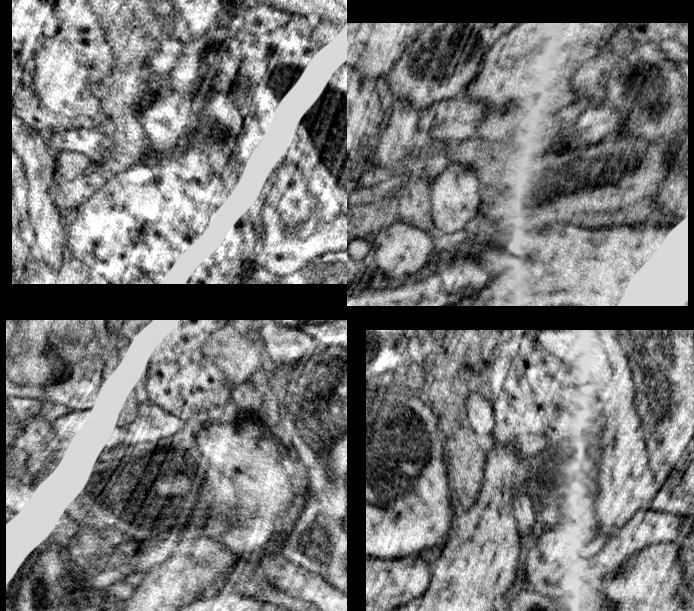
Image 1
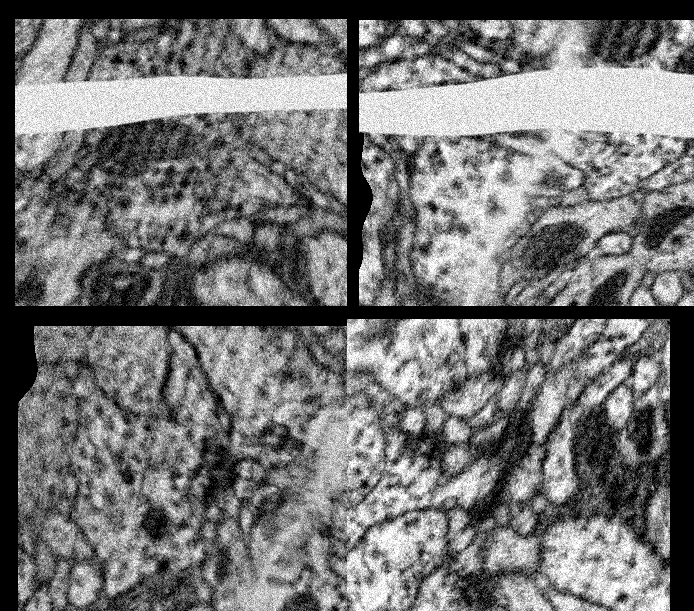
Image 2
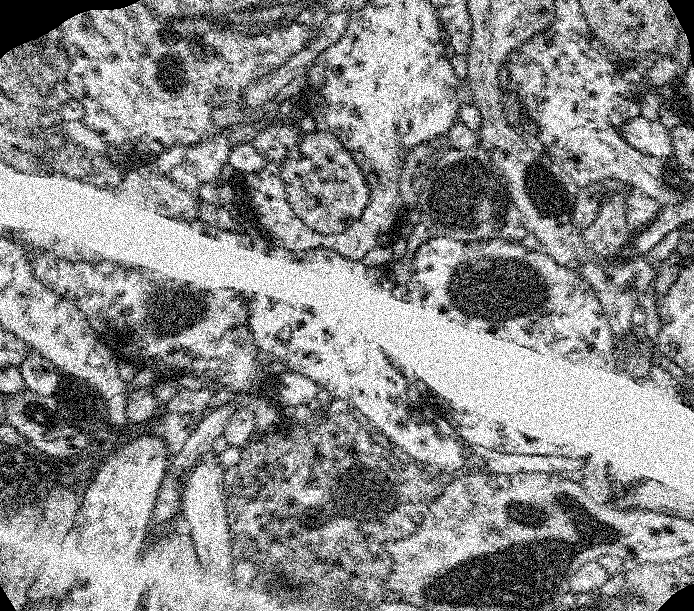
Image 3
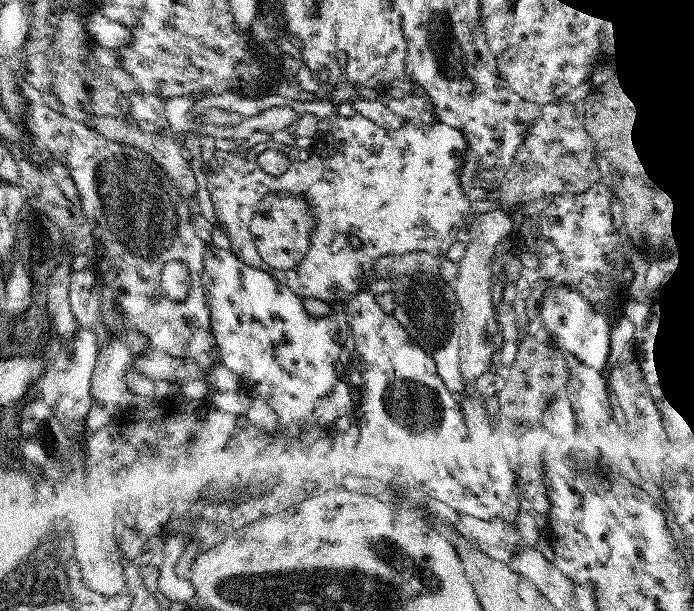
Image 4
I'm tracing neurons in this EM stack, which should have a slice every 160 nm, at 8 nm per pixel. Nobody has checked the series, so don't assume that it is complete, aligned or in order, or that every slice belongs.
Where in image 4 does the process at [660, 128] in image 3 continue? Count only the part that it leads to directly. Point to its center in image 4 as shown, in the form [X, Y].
[588, 335]

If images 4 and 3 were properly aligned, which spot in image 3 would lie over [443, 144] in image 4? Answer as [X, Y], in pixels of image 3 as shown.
[402, 17]

